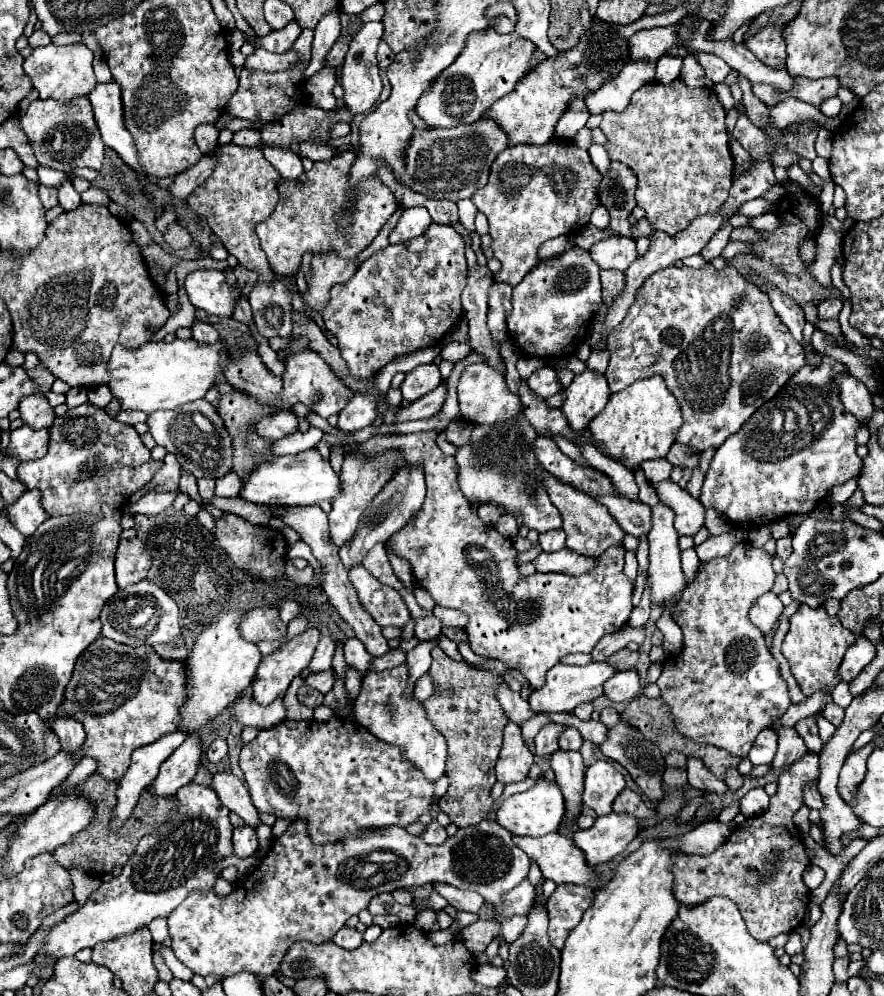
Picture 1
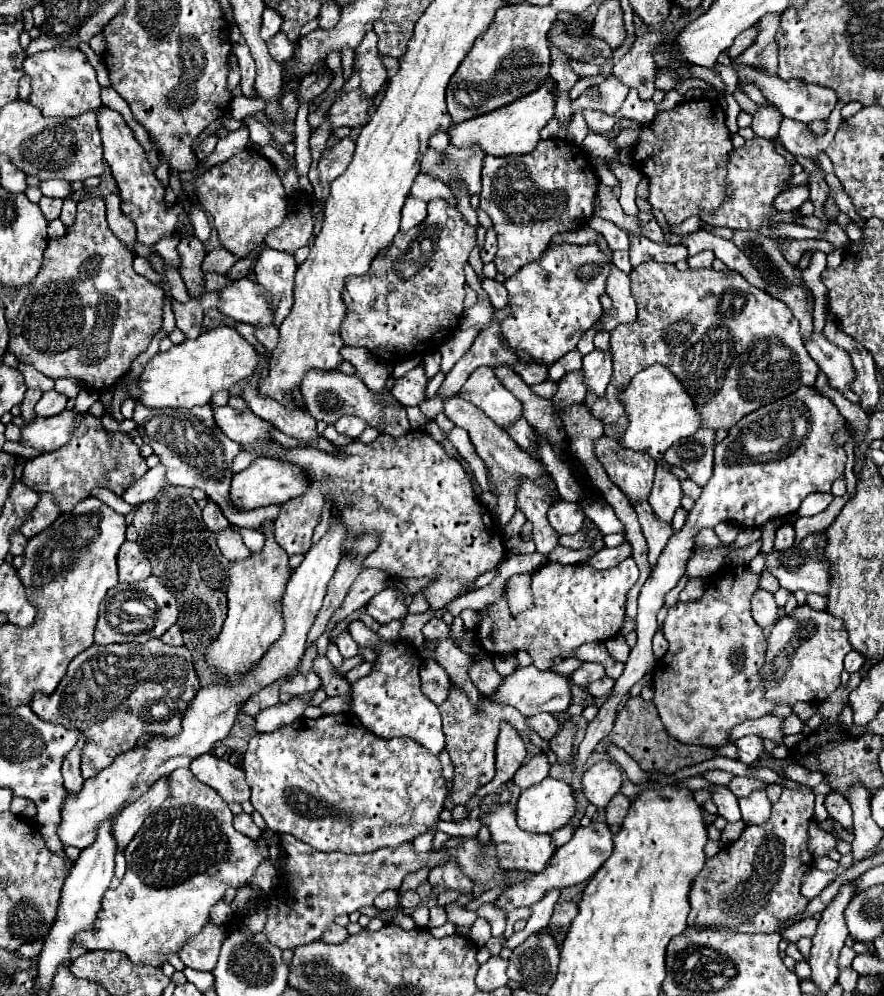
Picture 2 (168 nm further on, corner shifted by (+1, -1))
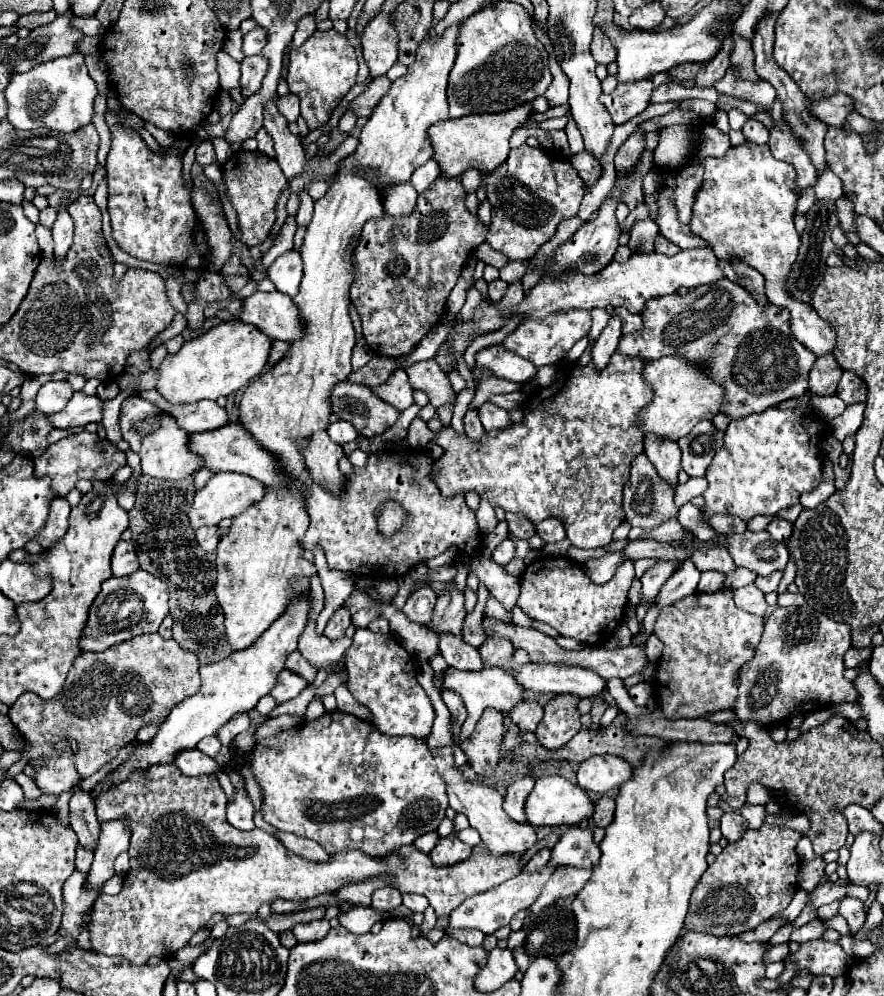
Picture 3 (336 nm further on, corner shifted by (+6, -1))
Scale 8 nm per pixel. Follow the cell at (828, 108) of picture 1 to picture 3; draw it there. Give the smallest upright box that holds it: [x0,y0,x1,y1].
[810,93,854,125]

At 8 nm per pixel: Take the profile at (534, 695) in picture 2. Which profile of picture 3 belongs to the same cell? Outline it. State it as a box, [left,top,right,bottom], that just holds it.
[444,669,524,737]

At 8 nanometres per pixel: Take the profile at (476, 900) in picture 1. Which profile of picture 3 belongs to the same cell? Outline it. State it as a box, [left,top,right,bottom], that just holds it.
[430,837,472,865]

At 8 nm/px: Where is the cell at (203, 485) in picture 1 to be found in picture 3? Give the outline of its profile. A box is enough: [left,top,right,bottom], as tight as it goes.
[196,525,220,553]

